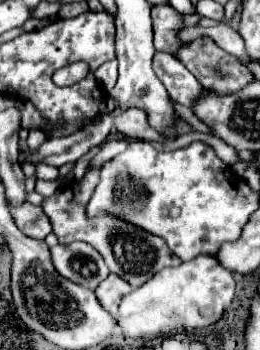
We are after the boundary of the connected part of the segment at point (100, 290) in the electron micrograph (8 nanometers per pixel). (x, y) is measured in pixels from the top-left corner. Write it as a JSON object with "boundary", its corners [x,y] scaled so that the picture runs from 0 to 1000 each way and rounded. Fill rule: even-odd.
{"boundary":[[[423,783],[400,806],[377,811],[377,823],[369,823],[369,851],[385,857],[385,869],[392,869],[392,880],[400,880],[408,891],[438,897],[446,880],[454,880],[454,869],[462,869],[462,857],[469,857],[485,840],[500,840],[500,834],[508,834],[508,817],[500,817],[492,806],[477,806],[477,800],[469,800],[462,789],[446,789],[446,783]]]}

